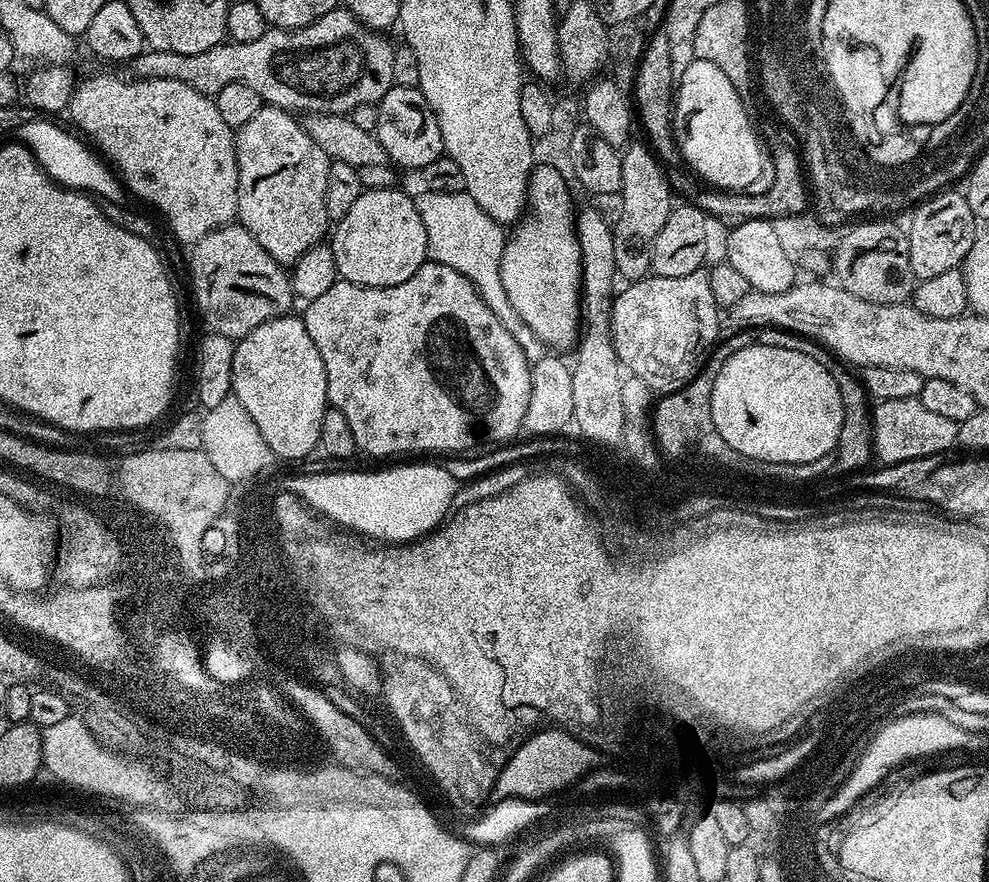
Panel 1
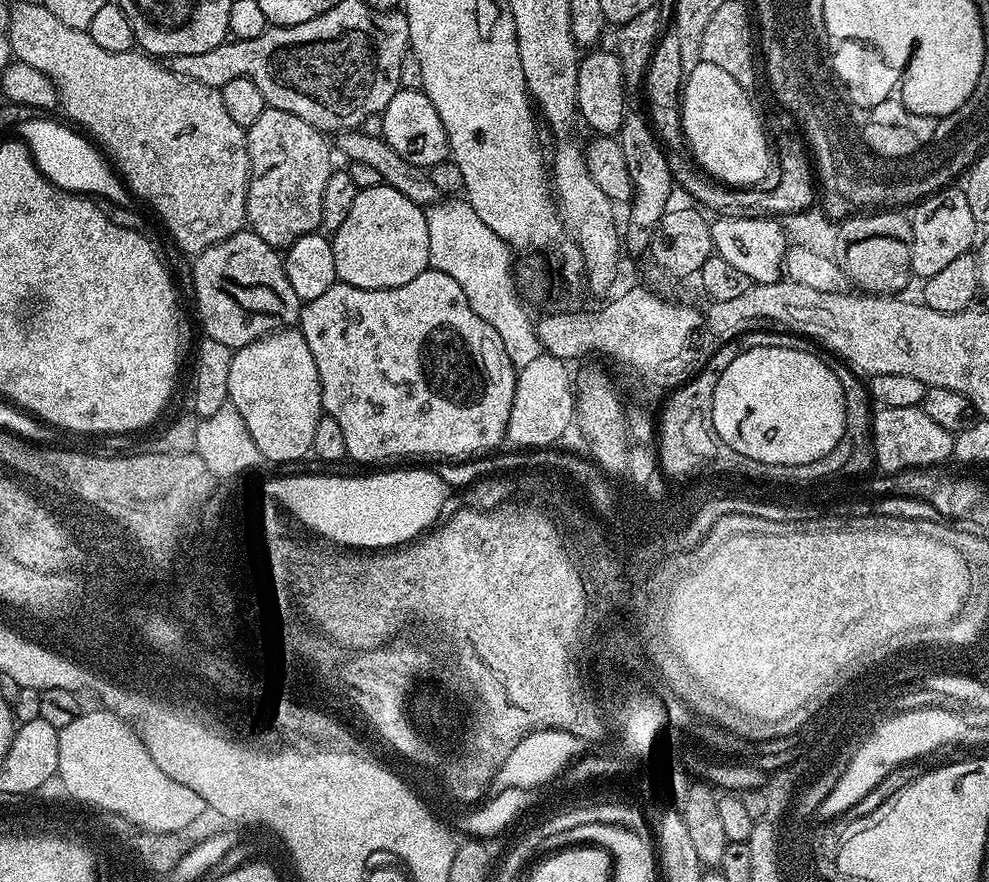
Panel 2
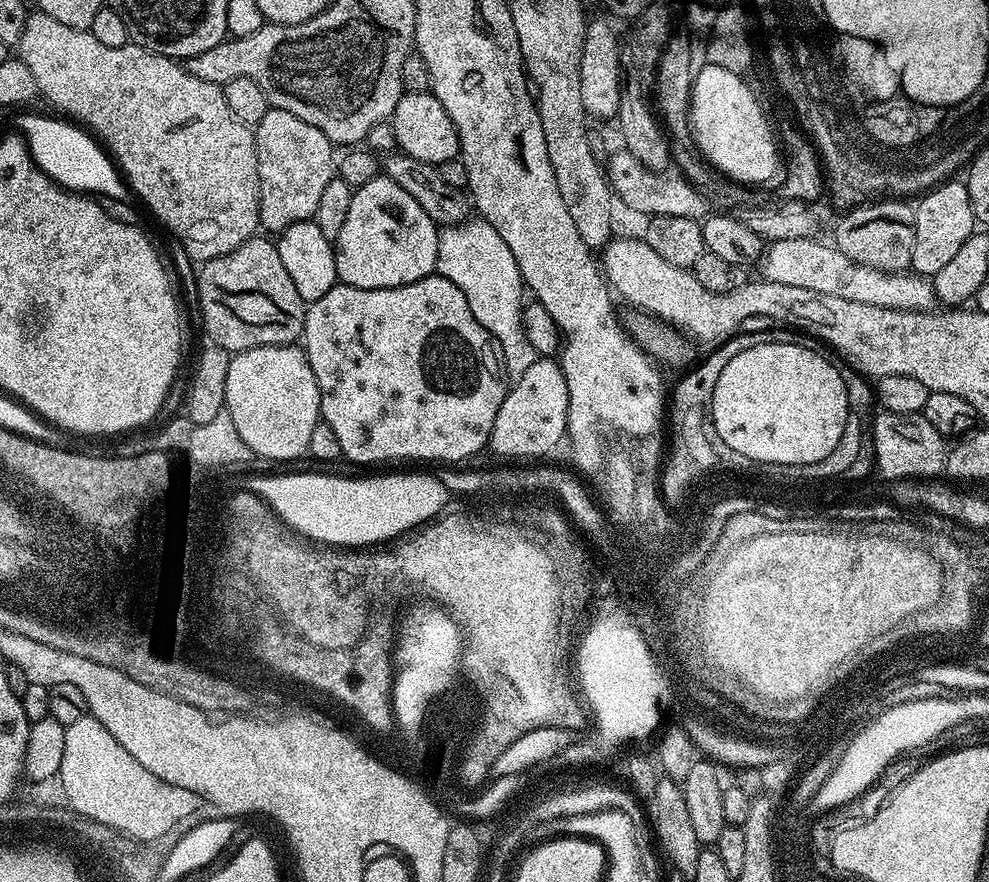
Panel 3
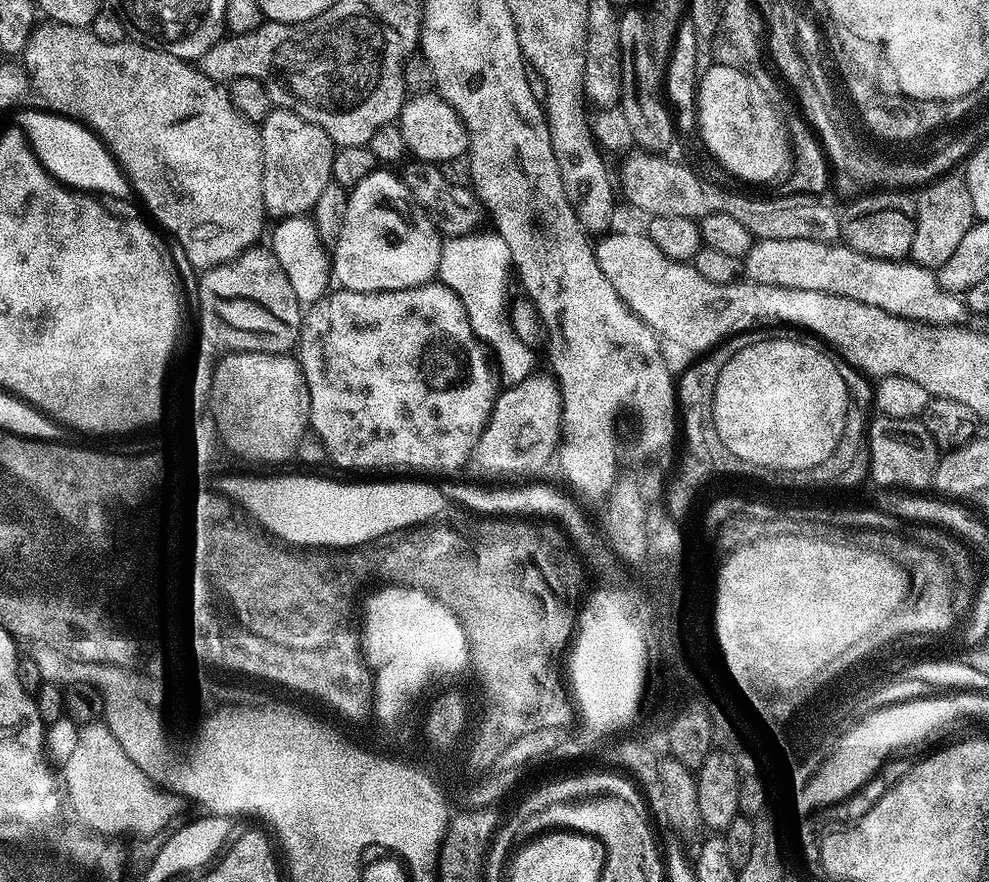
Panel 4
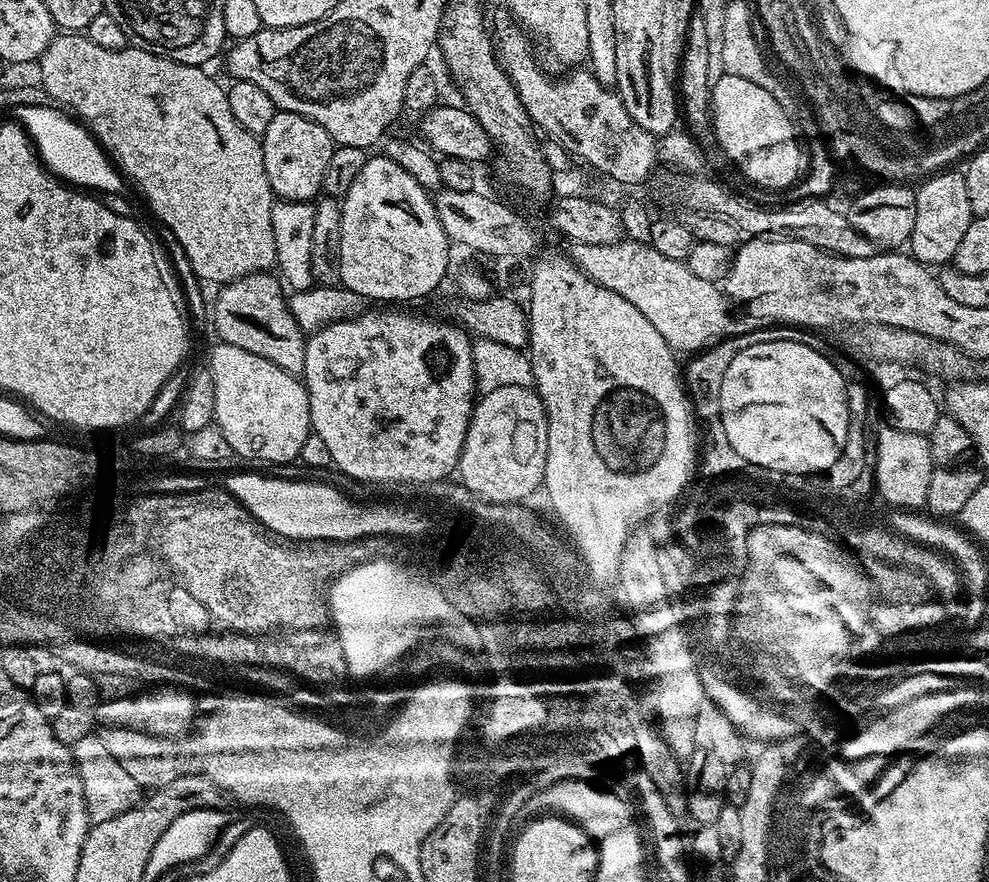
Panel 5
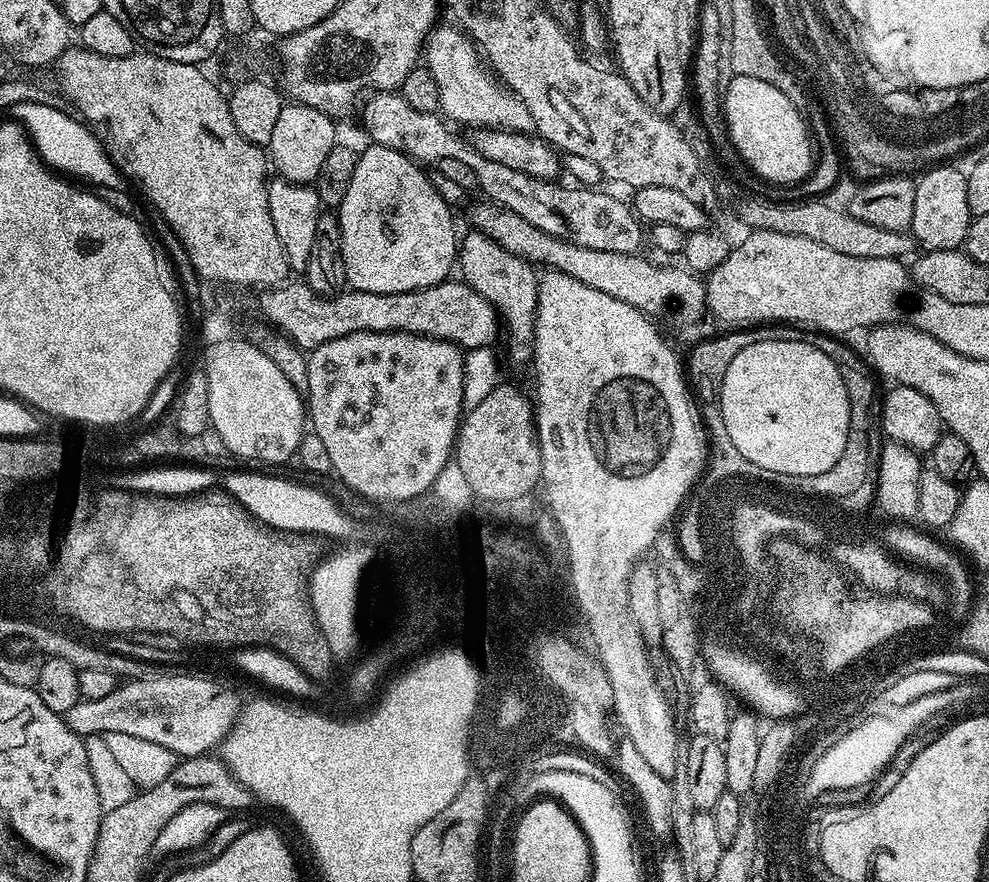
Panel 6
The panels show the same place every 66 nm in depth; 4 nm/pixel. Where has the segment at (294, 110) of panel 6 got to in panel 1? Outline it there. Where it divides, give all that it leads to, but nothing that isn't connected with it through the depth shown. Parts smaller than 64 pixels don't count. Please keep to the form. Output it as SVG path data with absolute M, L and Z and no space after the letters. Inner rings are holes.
M262 106L246 126L235 133L236 161L238 162L239 223L256 239L258 246L270 254L281 266L295 264L306 250L321 243L329 235L330 221L326 214L326 174L330 163L328 156L310 138L303 123L293 113L283 108Z

